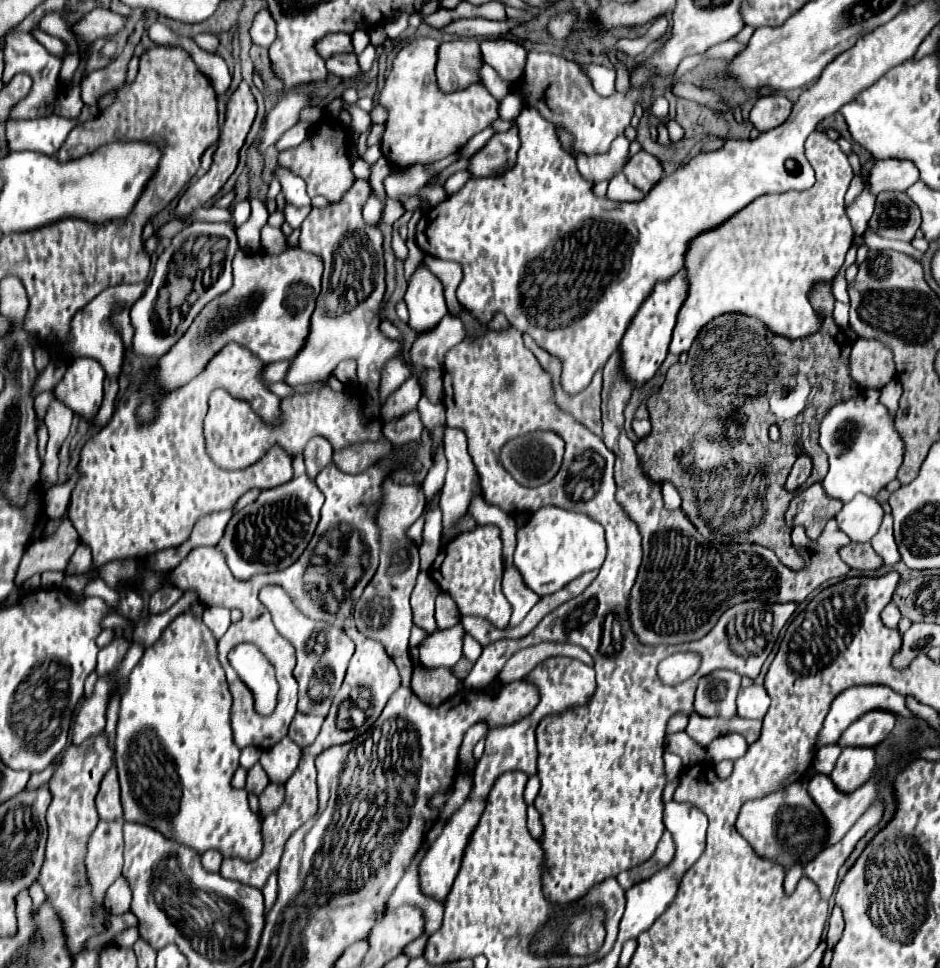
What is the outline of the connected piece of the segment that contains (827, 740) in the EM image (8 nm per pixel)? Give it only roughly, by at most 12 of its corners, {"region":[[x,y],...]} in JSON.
{"region":[[887,686],[843,690],[829,706],[817,750],[835,744],[863,714],[911,718],[905,698]]}

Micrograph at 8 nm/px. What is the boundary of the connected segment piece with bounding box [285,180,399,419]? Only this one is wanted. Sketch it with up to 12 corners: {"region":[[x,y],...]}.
{"region":[[369,182],[313,208],[299,248],[323,260],[289,386],[357,362],[364,417],[399,344],[381,334],[383,232]]}

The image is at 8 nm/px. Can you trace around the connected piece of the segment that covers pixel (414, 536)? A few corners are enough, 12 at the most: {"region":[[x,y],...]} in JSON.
{"region":[[425,505],[422,515],[407,530],[407,536],[420,547],[425,523]]}

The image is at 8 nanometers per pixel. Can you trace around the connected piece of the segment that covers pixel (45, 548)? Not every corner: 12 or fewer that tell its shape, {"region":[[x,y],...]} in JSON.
{"region":[[63,518],[55,534],[29,544],[15,584],[45,570],[65,572],[75,528]]}

